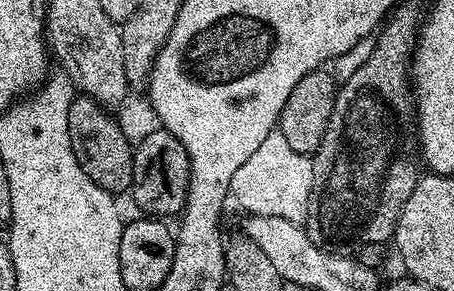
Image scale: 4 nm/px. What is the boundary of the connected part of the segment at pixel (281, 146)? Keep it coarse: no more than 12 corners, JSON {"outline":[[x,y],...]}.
{"outline":[[275,129],[229,189],[249,215],[304,224],[312,158]]}

